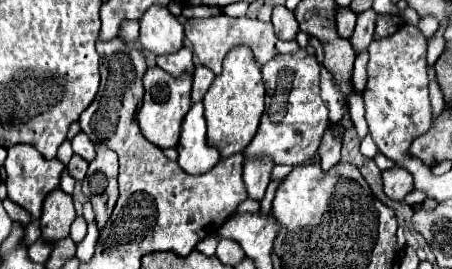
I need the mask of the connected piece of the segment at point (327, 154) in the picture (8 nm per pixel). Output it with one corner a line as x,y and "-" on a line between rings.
330,125
326,129
326,135
322,137
322,143
320,143
320,149
318,149
320,157
322,157
322,161
320,161
322,171
332,169
340,161
340,139
336,139
332,135
332,129
334,129
334,125

